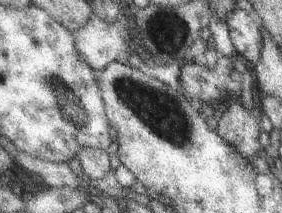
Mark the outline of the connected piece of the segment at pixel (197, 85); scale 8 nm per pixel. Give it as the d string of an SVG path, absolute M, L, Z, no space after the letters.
M221 56L214 70L208 66L202 66L202 64L184 65L180 83L185 95L189 99L198 98L200 102L212 106L223 101L229 102L233 94L226 90L226 82L231 80L234 61L233 57Z

